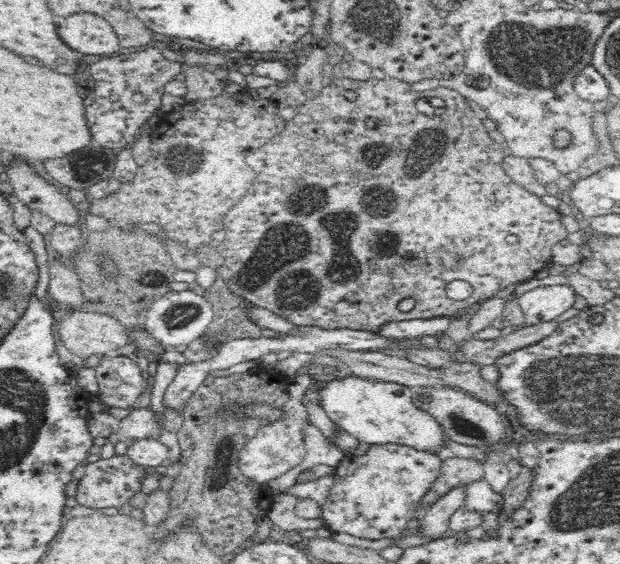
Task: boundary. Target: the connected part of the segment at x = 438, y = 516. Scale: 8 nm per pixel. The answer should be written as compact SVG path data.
M456 486L448 494L438 498L426 515L420 520L418 535L424 535L433 541L441 539L448 532L450 516L463 508L466 499L467 486Z

